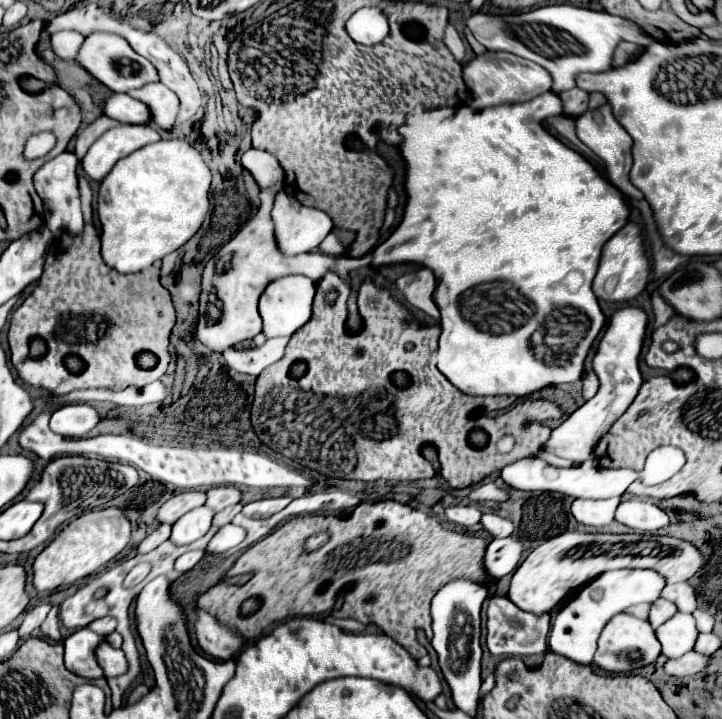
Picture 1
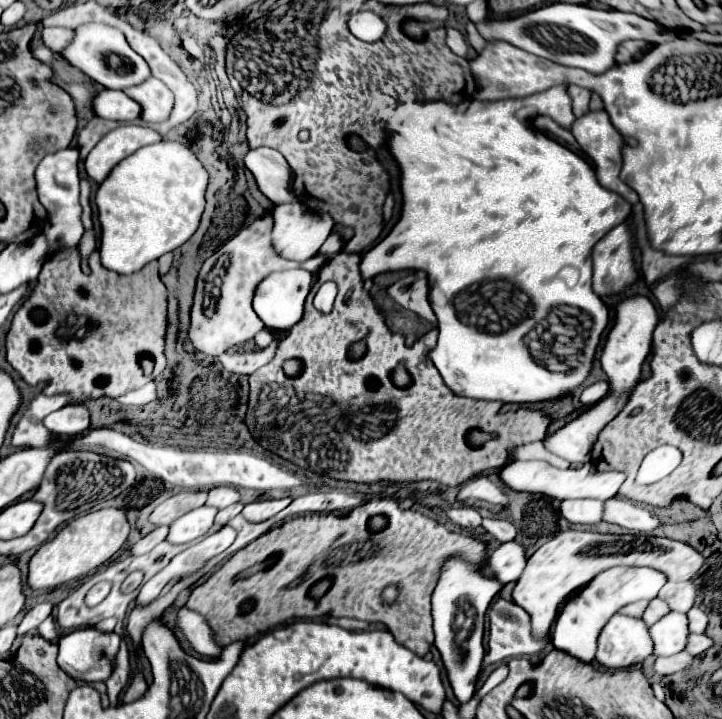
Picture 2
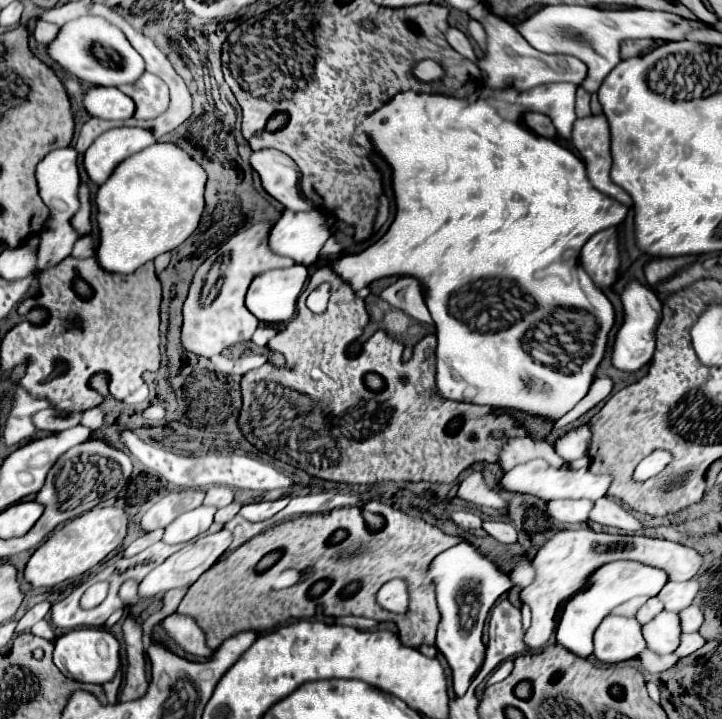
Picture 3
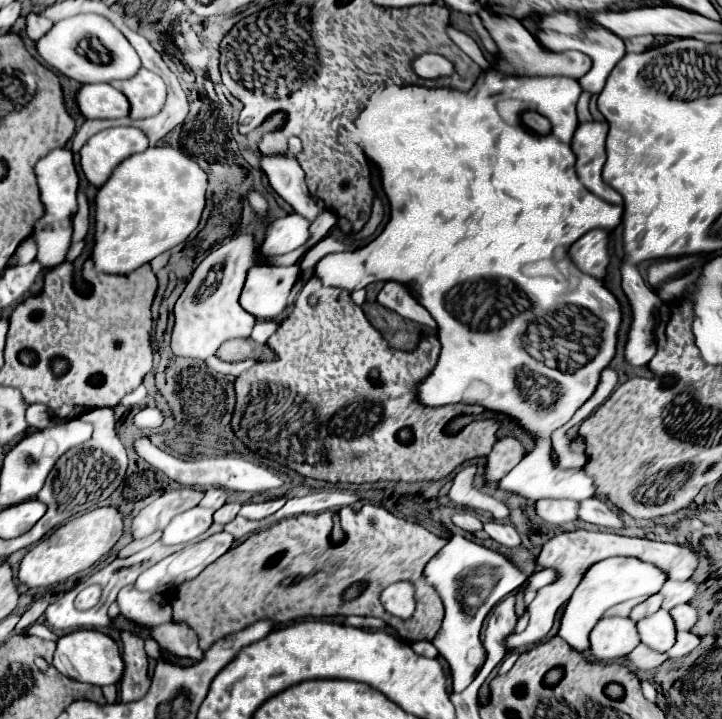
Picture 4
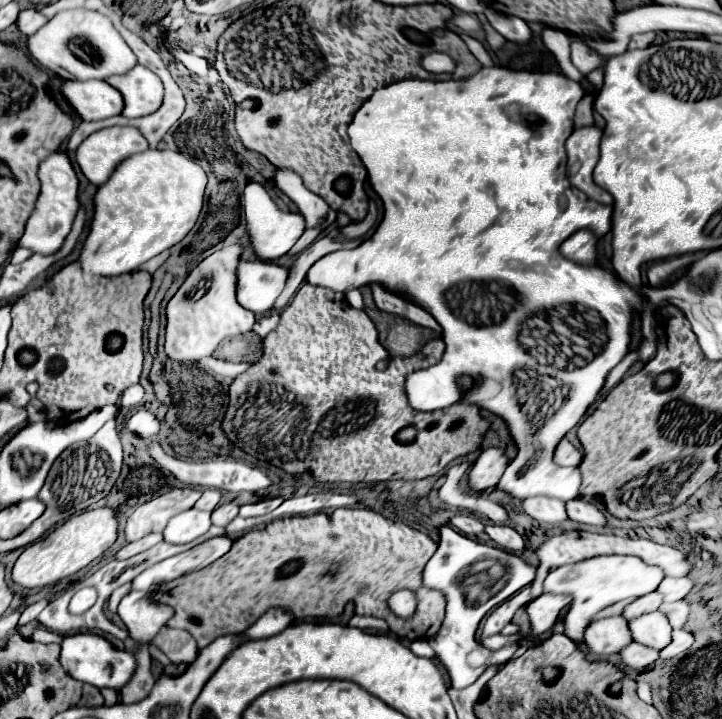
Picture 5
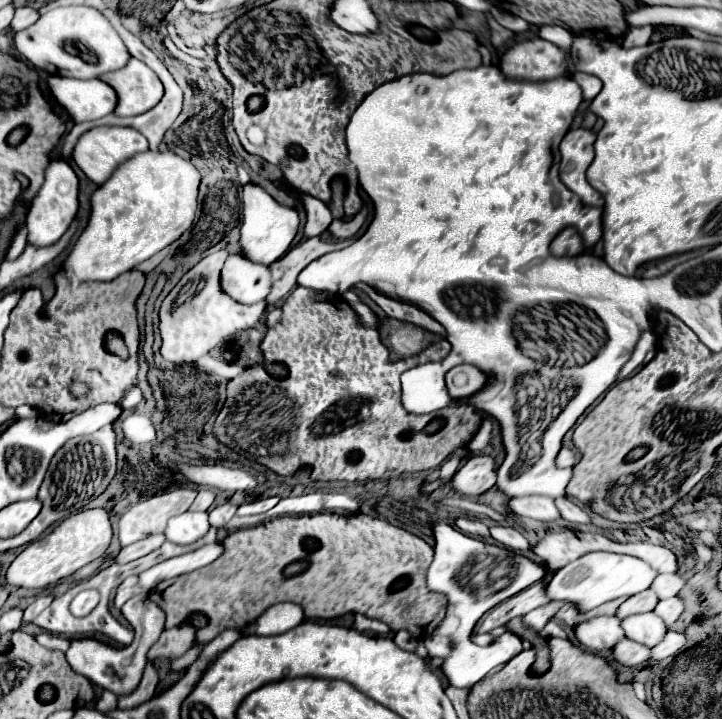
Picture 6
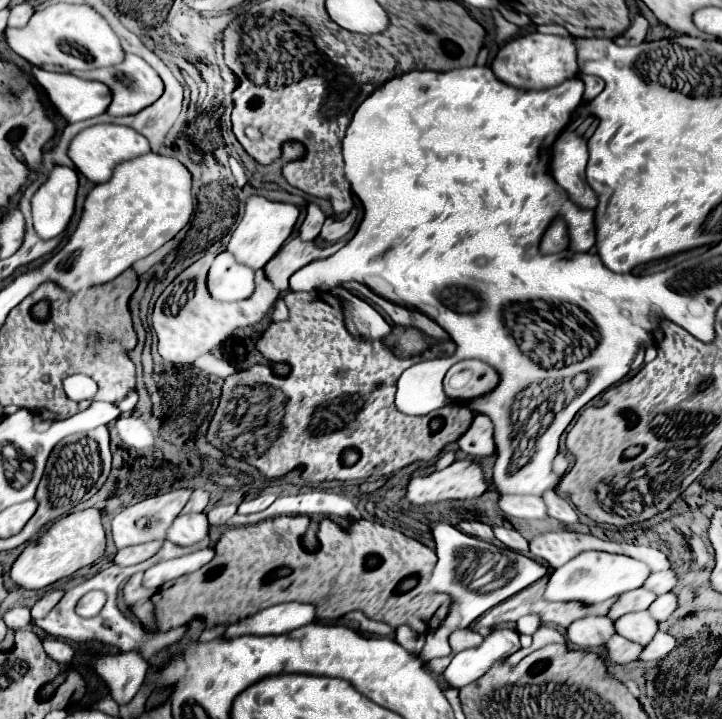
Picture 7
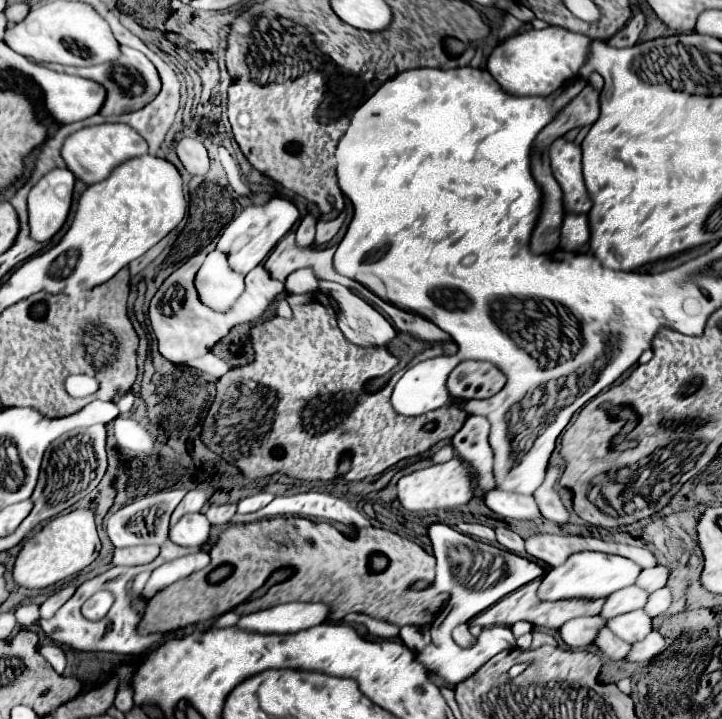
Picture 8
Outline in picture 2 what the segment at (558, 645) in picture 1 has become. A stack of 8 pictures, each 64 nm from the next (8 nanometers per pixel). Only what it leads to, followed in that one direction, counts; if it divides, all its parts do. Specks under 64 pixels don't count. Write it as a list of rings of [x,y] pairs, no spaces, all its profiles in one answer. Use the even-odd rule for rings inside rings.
[[[616,566],[600,572],[596,580],[592,580],[588,586],[584,586],[580,600],[576,598],[576,604],[584,606],[584,620],[564,624],[562,628],[554,628],[552,632],[552,644],[556,650],[562,650],[582,662],[592,662],[596,654],[596,640],[604,624],[626,604],[636,600],[654,600],[660,592],[660,588],[666,584],[666,576],[652,570],[652,568],[628,568],[628,566]]]

